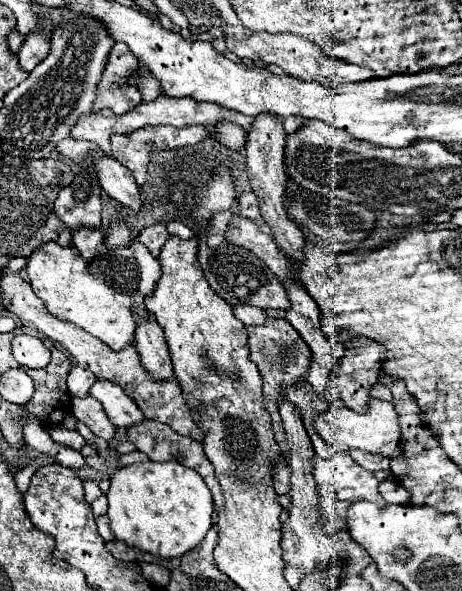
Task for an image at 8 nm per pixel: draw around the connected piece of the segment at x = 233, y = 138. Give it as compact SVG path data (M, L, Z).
M225 123L225 125L217 125L215 127L213 137L217 141L221 141L225 147L229 147L233 151L239 151L243 147L243 141L245 141L245 131L239 125Z

